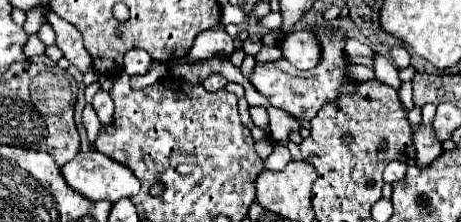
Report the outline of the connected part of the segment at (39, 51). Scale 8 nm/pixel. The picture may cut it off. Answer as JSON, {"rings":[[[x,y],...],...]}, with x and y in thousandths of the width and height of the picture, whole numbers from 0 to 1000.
{"rings":[[[80,158],[63,167],[63,194],[54,203],[54,248],[76,257],[76,248],[93,248],[98,239],[98,203],[89,194],[89,176]]]}

